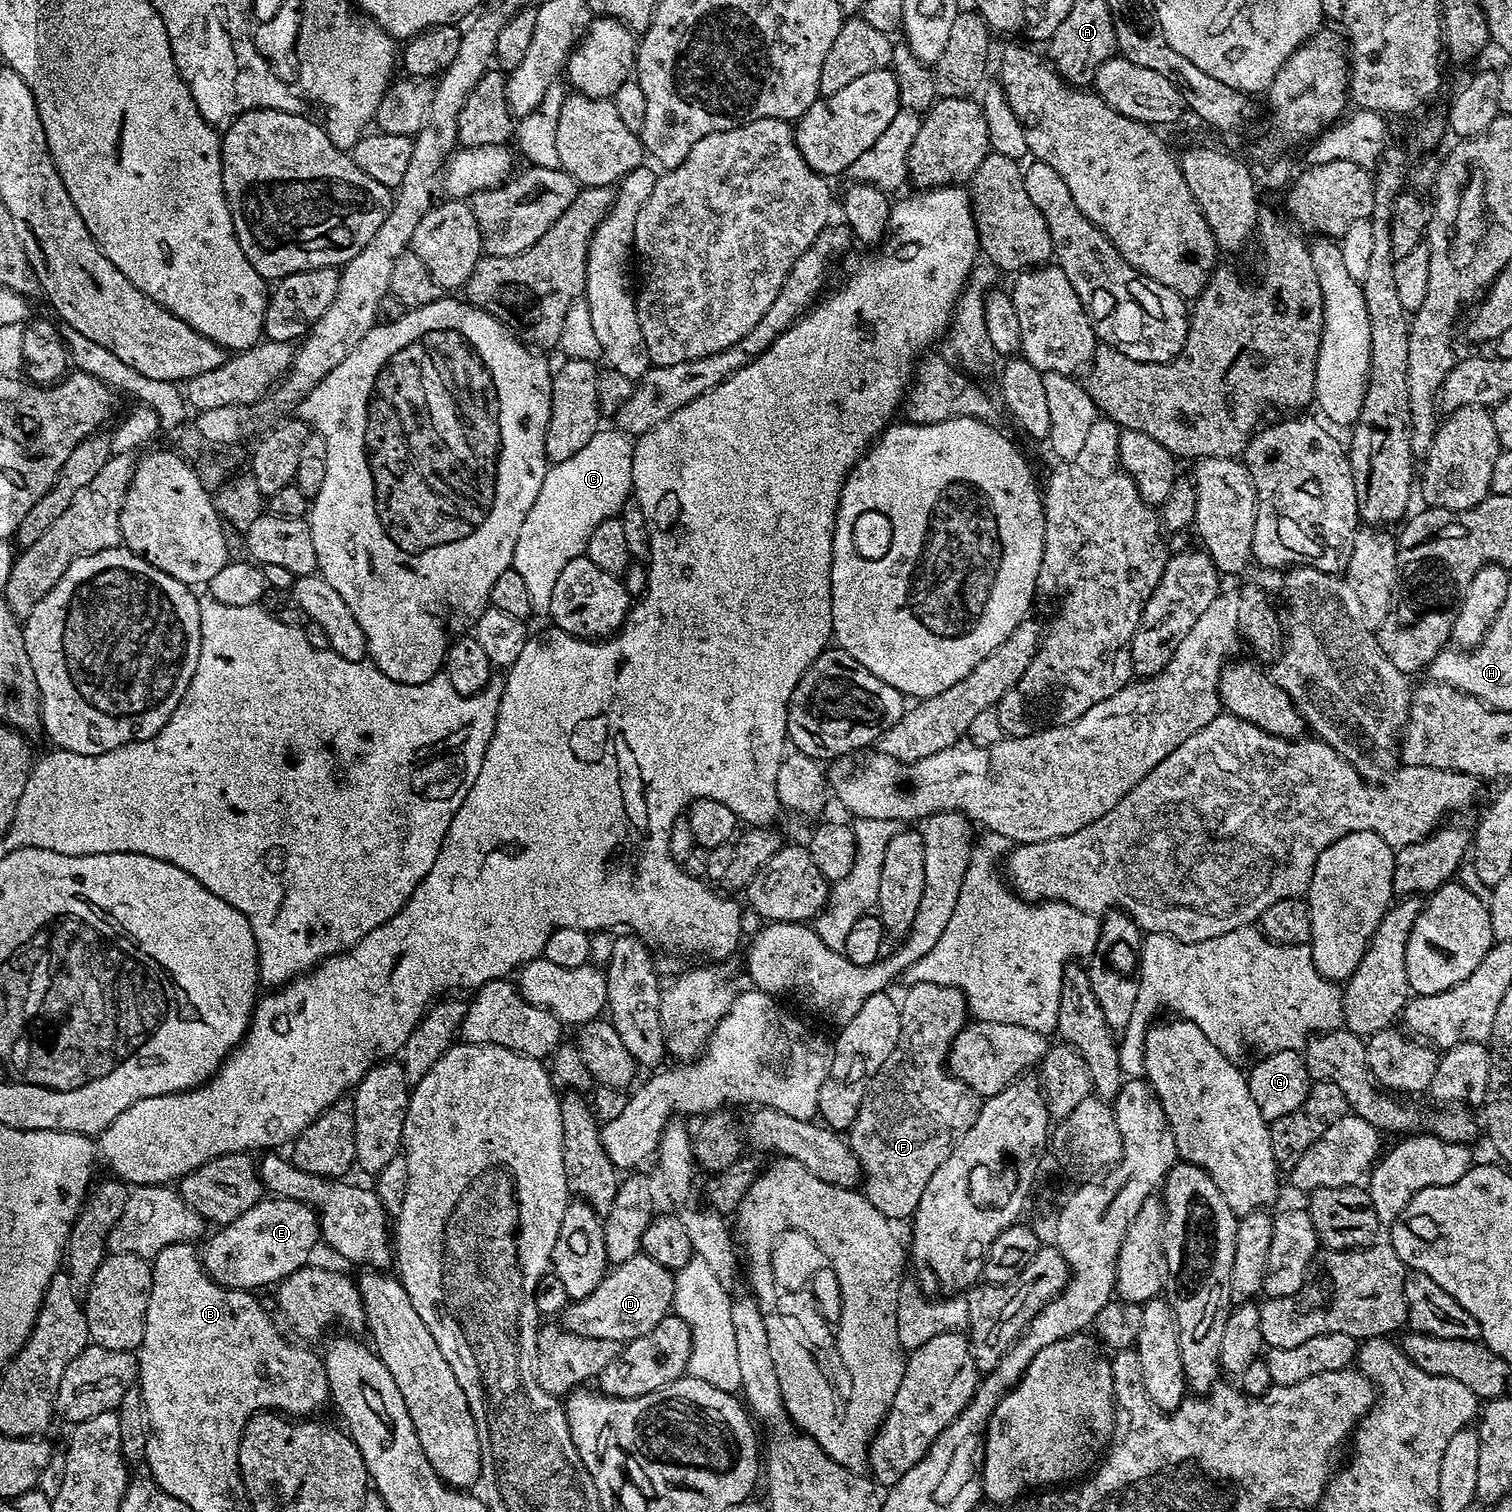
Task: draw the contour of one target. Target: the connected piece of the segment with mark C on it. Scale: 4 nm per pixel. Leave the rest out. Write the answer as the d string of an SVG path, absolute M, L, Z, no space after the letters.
M598 430L594 434L594 438L590 438L590 442L586 442L586 446L582 446L582 450L578 450L578 454L574 454L574 458L566 458L566 462L558 462L549 467L546 478L542 482L542 488L538 490L538 498L534 498L534 506L530 506L530 510L522 522L522 530L518 530L518 546L514 546L512 567L516 568L518 574L522 574L523 580L526 581L526 587L530 590L530 602L537 613L547 613L548 607L550 606L550 594L554 594L554 582L558 582L558 574L562 574L562 568L574 558L578 558L587 553L590 534L594 534L594 530L603 520L613 519L613 517L619 513L620 509L624 507L626 501L629 499L630 493L632 492L633 441L629 439L625 433L619 430L611 430L612 432L604 431L605 430Z

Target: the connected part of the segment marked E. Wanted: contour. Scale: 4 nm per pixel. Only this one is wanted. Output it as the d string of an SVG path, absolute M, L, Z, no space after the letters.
M262 1198L246 1214L215 1231L203 1241L204 1249L199 1249L200 1267L215 1284L241 1290L257 1290L267 1284L276 1286L287 1280L290 1274L309 1263L308 1255L316 1240L318 1244L321 1239L315 1208L302 1200L283 1198Z

